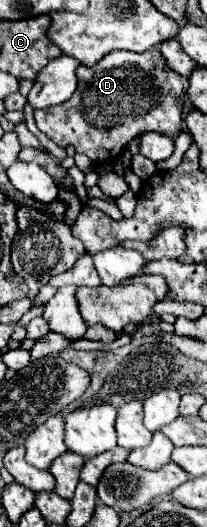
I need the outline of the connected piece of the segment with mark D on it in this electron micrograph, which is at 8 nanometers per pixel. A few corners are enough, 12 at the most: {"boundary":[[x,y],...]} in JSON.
{"boundary":[[157,47],[77,69],[73,97],[37,109],[93,163],[183,129],[189,79]]}

